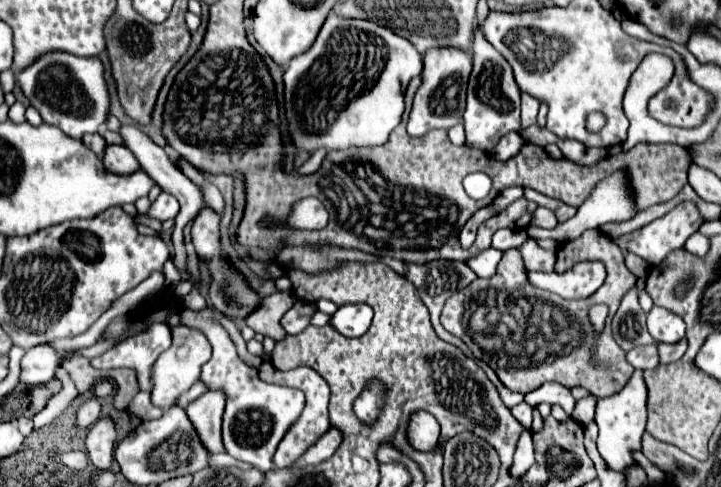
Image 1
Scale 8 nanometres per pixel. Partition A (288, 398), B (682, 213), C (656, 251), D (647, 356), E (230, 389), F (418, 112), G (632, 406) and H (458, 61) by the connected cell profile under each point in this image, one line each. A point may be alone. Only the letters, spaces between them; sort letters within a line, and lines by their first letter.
A E
B C
D
F H
G

